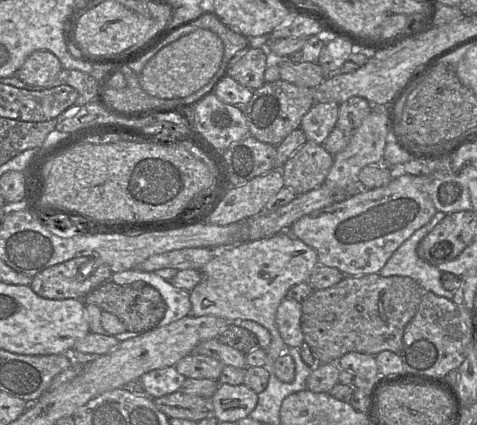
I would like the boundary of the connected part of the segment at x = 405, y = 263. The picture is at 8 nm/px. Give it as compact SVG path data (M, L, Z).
M436 213L436 218L429 224L416 230L392 254L379 271L383 277L406 276L417 281L425 292L452 300L454 294L446 290L441 283L442 271L420 258L418 245L421 240L445 217L445 213Z

